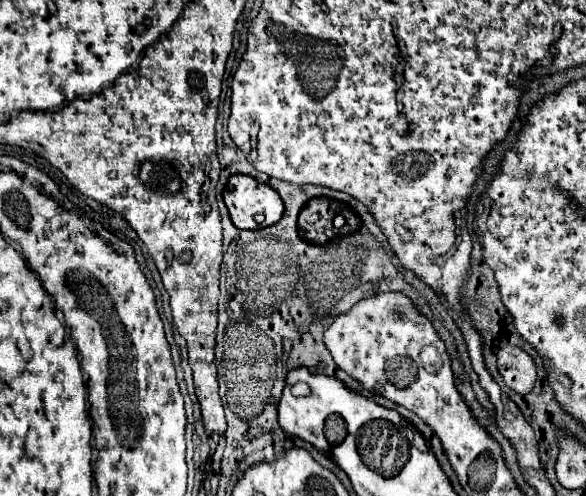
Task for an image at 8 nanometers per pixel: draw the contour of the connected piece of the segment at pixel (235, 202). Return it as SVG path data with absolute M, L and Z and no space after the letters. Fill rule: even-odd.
M246 174L230 176L224 190L224 204L230 212L234 226L244 230L272 226L284 214L284 204L278 192L272 186L258 182L256 178ZM256 214L264 214L262 224L254 220Z

